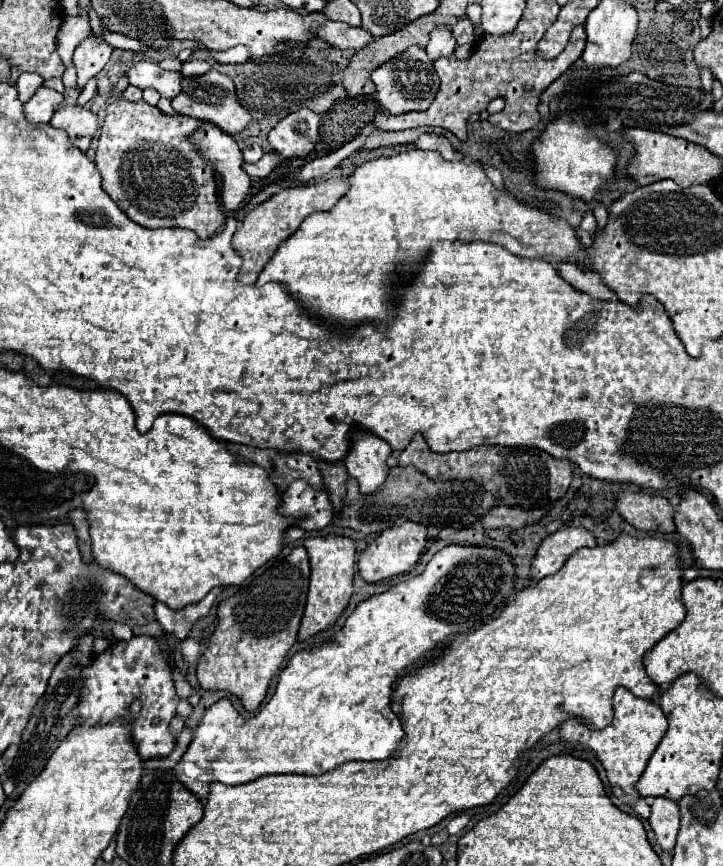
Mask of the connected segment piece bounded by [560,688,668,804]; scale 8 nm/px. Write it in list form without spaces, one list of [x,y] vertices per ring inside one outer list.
[[[616,688],[616,692],[614,692],[614,718],[612,718],[610,726],[606,726],[602,730],[586,730],[586,736],[582,736],[582,722],[572,718],[560,726],[560,738],[564,742],[574,742],[574,744],[582,744],[582,746],[592,748],[608,772],[608,782],[612,786],[614,796],[618,796],[626,804],[634,804],[638,800],[638,792],[636,792],[634,784],[638,782],[652,752],[656,750],[662,736],[666,734],[666,728],[668,728],[666,716],[656,702],[638,698],[626,688]]]

